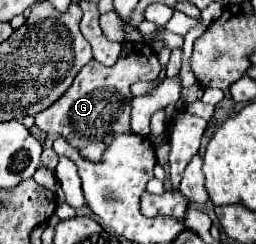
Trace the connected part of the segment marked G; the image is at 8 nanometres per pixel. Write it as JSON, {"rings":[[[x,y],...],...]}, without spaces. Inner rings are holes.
{"rings":[[[123,42],[121,56],[115,62],[115,66],[109,68],[95,60],[85,64],[83,70],[79,70],[79,74],[75,76],[71,88],[67,88],[67,92],[59,100],[55,100],[55,104],[51,104],[51,108],[45,108],[43,112],[39,112],[39,116],[35,116],[35,126],[45,134],[63,136],[71,146],[79,148],[85,158],[99,160],[103,156],[103,150],[111,142],[111,136],[115,136],[115,132],[129,130],[129,114],[131,114],[131,90],[129,88],[131,88],[131,84],[135,84],[139,80],[157,80],[159,72],[161,72],[161,68],[159,68],[159,60],[157,60],[153,46],[149,46],[145,42]]]}

